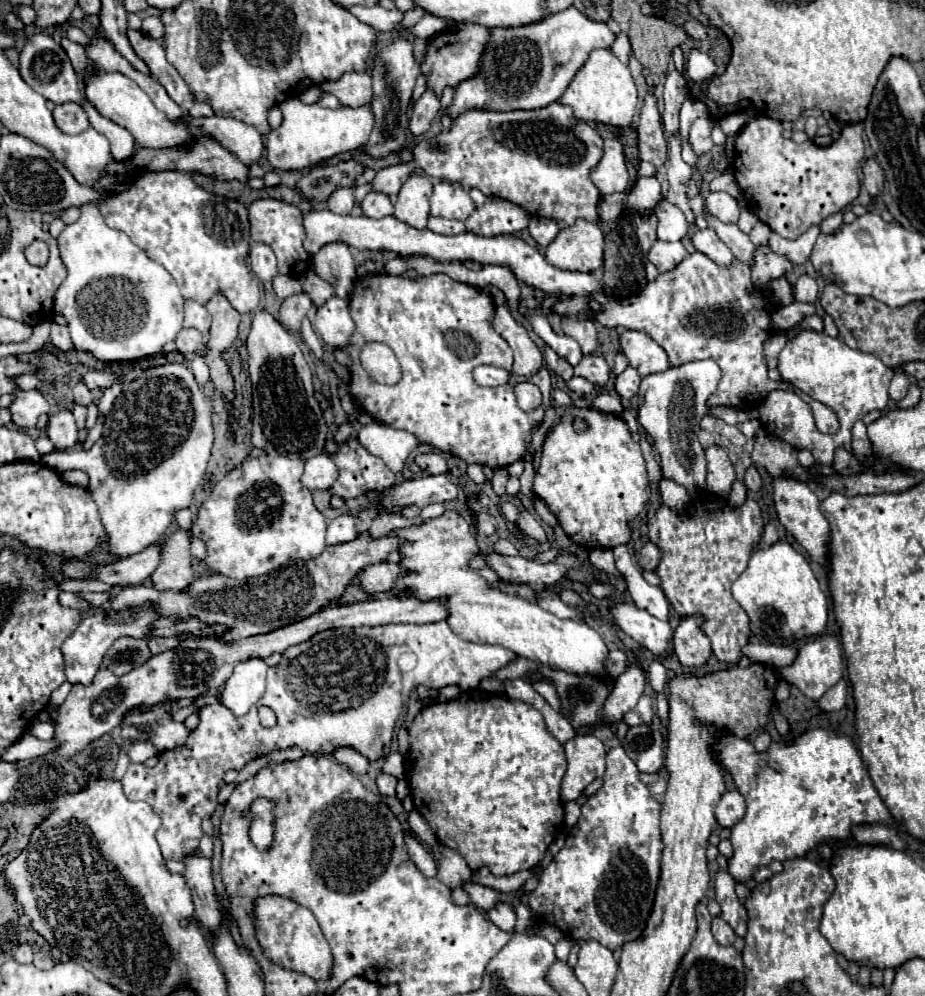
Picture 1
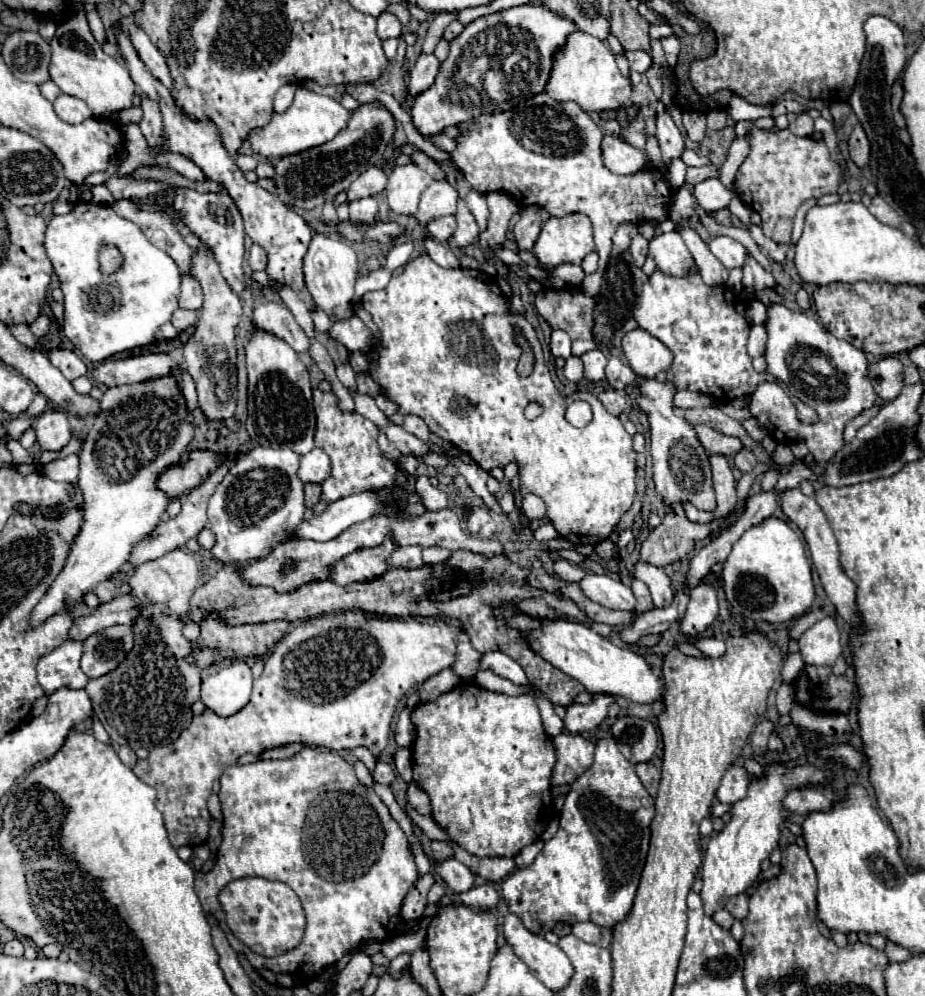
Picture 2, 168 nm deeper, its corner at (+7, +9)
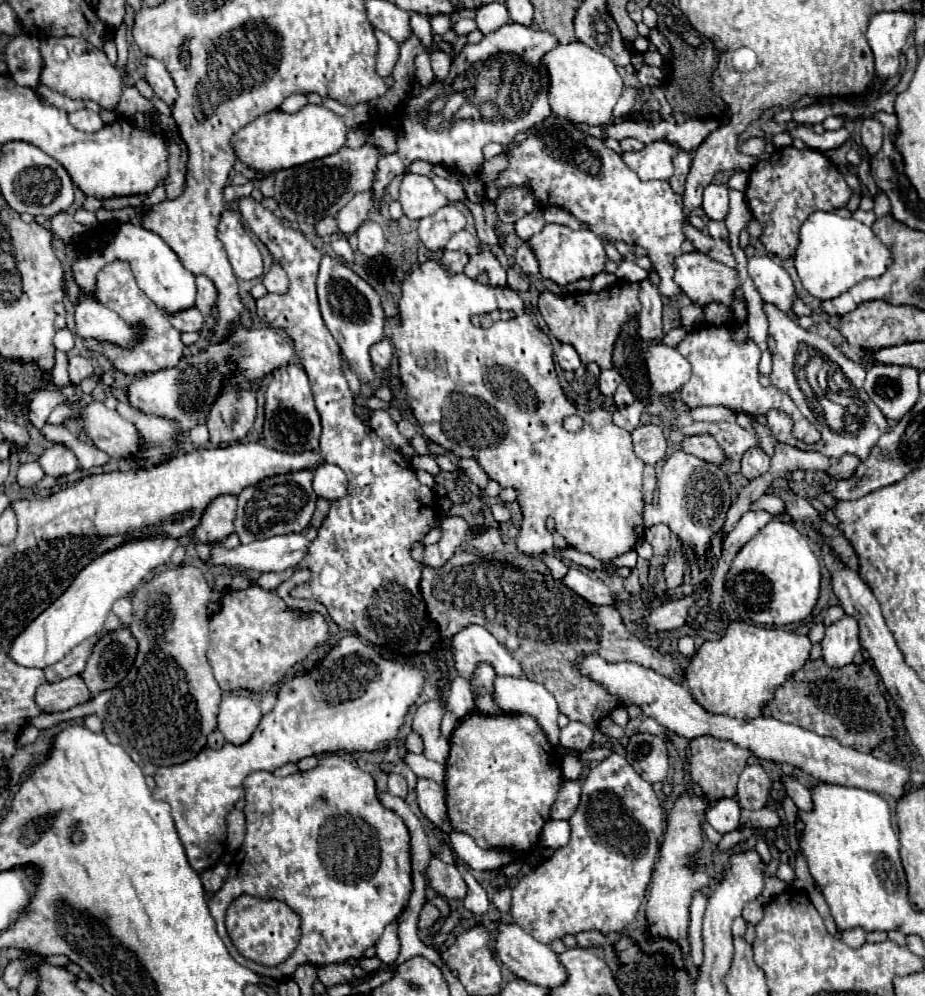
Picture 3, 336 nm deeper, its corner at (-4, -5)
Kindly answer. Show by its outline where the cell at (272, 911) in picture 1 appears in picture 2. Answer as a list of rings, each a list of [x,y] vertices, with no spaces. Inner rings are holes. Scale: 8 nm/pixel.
[[[239,878],[221,890],[219,902],[231,932],[255,954],[279,956],[301,942],[305,930],[305,912],[297,894],[285,882],[271,882],[265,878]]]

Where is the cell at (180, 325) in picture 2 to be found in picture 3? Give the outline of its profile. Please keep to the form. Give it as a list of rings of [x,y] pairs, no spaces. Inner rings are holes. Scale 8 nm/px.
[[[190,308],[190,310],[184,310],[184,312],[178,312],[176,316],[168,316],[168,320],[172,322],[172,326],[180,332],[200,332],[202,324],[204,324],[204,316],[196,310],[196,308]]]

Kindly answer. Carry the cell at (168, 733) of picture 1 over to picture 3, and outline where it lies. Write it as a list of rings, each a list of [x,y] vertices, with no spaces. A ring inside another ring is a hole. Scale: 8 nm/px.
[[[180,564],[176,568],[164,570],[162,574],[154,576],[150,582],[146,582],[132,598],[134,616],[130,622],[130,632],[138,640],[138,656],[136,656],[136,670],[142,678],[142,686],[136,688],[112,688],[104,690],[92,700],[78,704],[76,708],[64,710],[64,712],[44,712],[36,716],[36,720],[30,720],[32,726],[38,730],[56,726],[60,722],[68,720],[82,720],[90,714],[96,714],[104,724],[104,734],[112,744],[122,746],[130,758],[144,766],[144,764],[156,764],[156,766],[174,766],[190,760],[206,746],[206,736],[216,728],[216,716],[218,716],[218,704],[222,698],[222,690],[218,682],[212,676],[212,668],[206,660],[208,650],[208,612],[206,604],[210,600],[212,588],[206,582],[200,568],[190,564]]]

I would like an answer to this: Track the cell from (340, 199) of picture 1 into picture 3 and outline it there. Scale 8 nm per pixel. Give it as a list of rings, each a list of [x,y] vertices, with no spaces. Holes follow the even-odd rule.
[[[340,236],[338,240],[332,240],[330,246],[340,258],[344,258],[346,262],[354,262],[354,252],[352,252],[352,248],[350,248],[350,244],[348,244],[348,240],[344,236]]]

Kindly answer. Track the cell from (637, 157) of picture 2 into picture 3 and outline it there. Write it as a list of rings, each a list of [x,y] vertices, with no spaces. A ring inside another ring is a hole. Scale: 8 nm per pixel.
[[[654,142],[654,144],[648,144],[640,152],[624,152],[622,160],[642,182],[670,180],[674,172],[672,156],[678,150],[680,148],[668,142]]]

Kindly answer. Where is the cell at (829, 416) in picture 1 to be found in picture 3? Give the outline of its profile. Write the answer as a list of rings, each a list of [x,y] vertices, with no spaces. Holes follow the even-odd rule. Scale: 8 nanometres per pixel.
[[[706,324],[698,332],[688,332],[686,338],[676,346],[682,356],[688,358],[692,364],[692,378],[680,388],[680,398],[684,406],[698,408],[698,406],[726,406],[734,412],[748,412],[750,416],[766,414],[772,408],[784,408],[784,412],[792,414],[796,426],[796,438],[814,444],[820,440],[820,432],[814,424],[810,424],[802,412],[796,408],[792,398],[778,388],[762,388],[758,382],[758,362],[760,362],[760,348],[750,340],[738,340],[728,326],[712,326]]]

